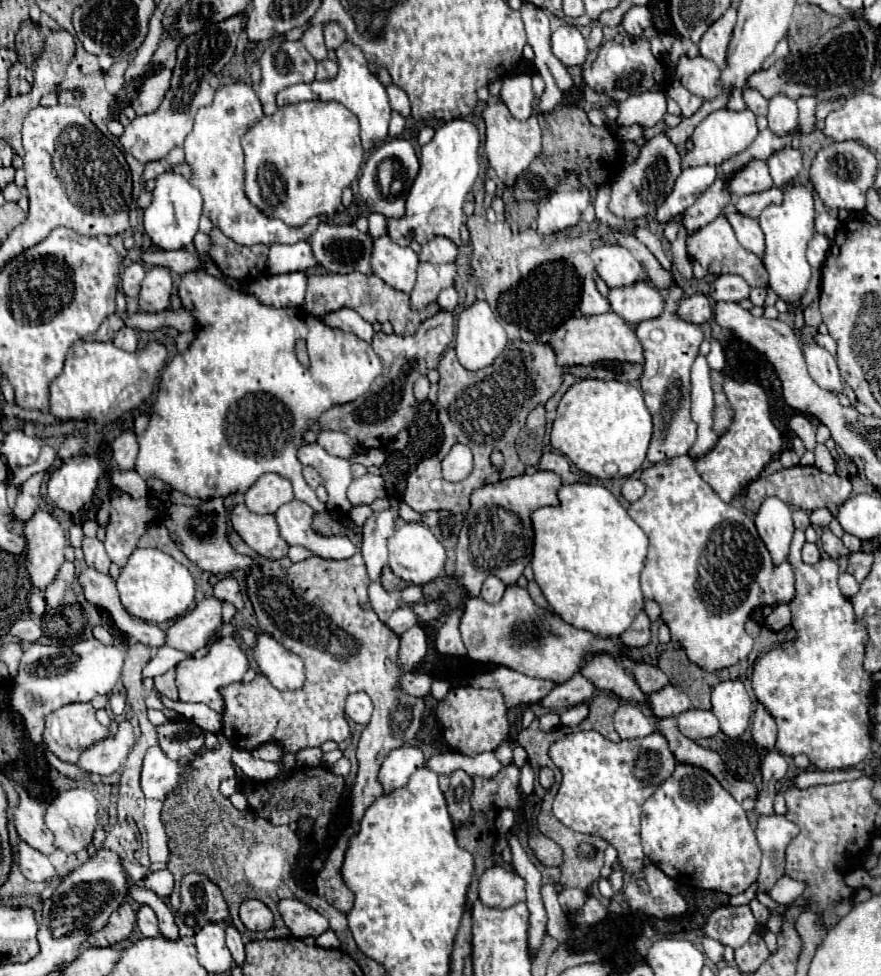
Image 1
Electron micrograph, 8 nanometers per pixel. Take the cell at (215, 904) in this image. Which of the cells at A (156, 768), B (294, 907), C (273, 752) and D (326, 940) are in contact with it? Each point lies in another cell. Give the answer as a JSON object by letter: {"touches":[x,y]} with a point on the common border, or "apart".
{"A":"apart","B":"apart","C":"apart","D":"apart"}

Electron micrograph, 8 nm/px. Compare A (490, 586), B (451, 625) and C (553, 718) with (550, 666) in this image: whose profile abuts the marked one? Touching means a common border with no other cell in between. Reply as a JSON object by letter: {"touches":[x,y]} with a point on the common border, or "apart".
{"A":{"touches":[493,602]},"B":{"touches":[460,633]},"C":"apart"}

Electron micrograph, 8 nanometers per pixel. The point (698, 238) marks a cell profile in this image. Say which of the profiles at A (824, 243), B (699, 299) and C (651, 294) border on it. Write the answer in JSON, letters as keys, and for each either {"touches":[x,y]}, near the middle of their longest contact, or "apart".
{"A":"apart","B":"apart","C":"apart"}

